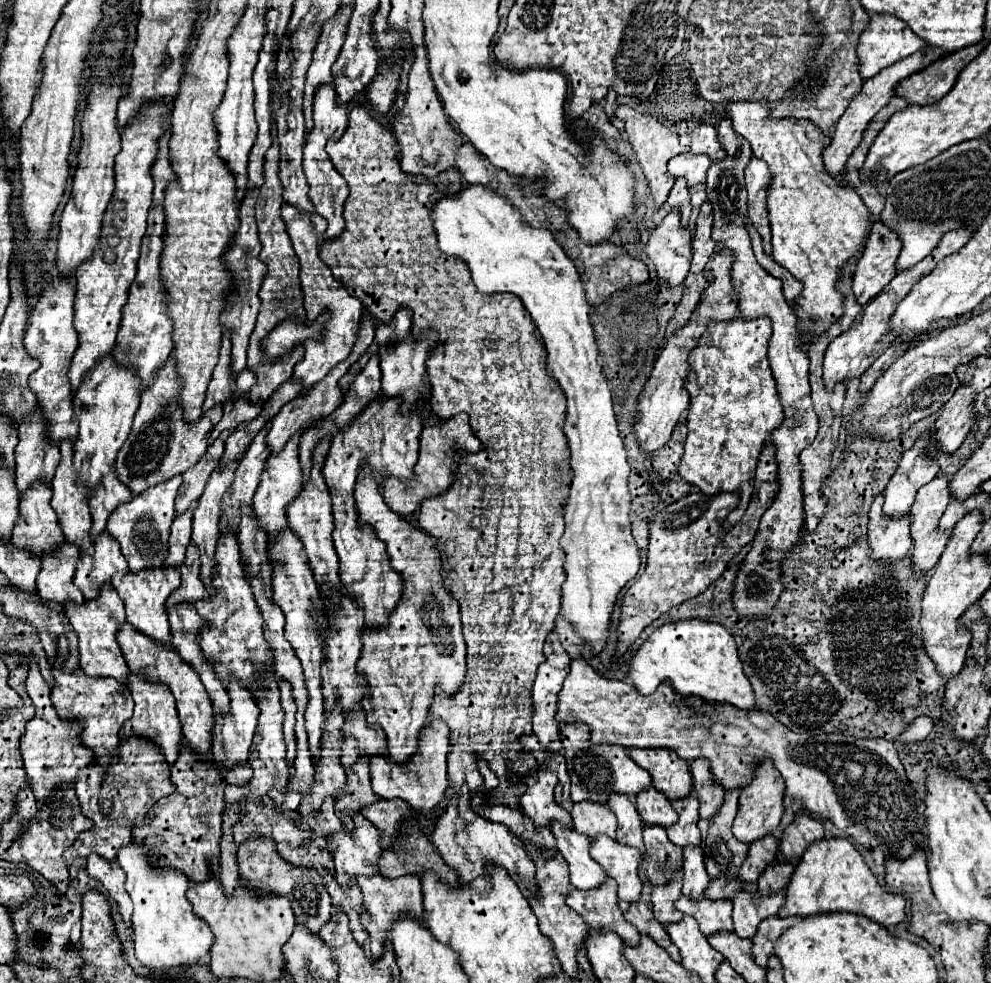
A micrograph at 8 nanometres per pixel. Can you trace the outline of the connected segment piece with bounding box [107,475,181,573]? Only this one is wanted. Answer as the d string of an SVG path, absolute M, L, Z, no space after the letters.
M177 475L171 481L165 481L163 485L155 485L143 491L141 495L133 497L133 501L117 507L109 517L107 533L115 537L115 541L121 545L121 553L127 559L131 573L163 567L167 559L167 547L169 547L169 529L175 517L173 501L177 497L179 485L181 485L181 477Z

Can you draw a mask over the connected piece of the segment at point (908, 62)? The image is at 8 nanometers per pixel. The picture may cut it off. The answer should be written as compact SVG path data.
M927 47L925 53L915 53L915 55L907 57L907 59L903 59L903 61L897 61L895 65L889 65L887 69L879 71L875 77L871 77L871 79L867 79L867 81L863 83L861 91L851 99L851 105L847 105L843 117L839 119L839 123L837 123L837 127L835 127L835 133L833 133L833 137L831 137L831 143L823 149L823 165L825 165L825 169L827 169L833 177L837 177L837 175L843 171L843 165L845 165L845 161L849 159L849 155L853 153L853 149L859 145L867 123L875 117L875 113L877 113L881 107L885 107L885 105L889 103L895 85L897 85L901 79L905 79L905 77L909 77L909 75L921 71L921 69L927 67L933 59L939 59L939 57L943 57L943 55L945 55L945 53L943 53L941 49L931 49L931 47Z

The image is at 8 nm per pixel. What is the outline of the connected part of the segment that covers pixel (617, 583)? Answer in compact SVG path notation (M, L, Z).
M463 183L463 189L457 195L441 197L435 201L435 207L431 207L431 221L435 225L439 249L445 255L459 257L467 263L479 293L515 293L521 297L547 349L547 373L559 383L567 397L567 419L563 431L569 441L573 479L567 507L563 511L565 533L561 537L561 547L567 555L563 565L567 571L567 581L563 583L561 611L575 627L577 635L593 645L593 653L599 653L607 639L607 627L615 599L625 583L637 575L641 559L629 527L631 497L627 489L629 465L625 459L625 445L617 429L611 389L597 361L597 343L589 321L591 307L585 297L585 283L581 281L573 261L555 241L553 233L549 229L531 229L531 225L523 225L521 211L515 209L515 205L511 205L505 197L499 197L499 193L491 191L487 185Z

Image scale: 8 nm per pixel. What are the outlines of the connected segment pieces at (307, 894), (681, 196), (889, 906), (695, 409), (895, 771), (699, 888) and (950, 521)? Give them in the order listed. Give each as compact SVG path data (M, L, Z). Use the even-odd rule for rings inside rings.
M257 837L257 839L247 839L239 851L237 851L237 861L239 861L239 875L241 875L241 883L247 885L249 889L253 889L257 895L281 895L287 897L293 903L293 913L297 917L297 921L301 921L311 933L319 935L319 929L323 929L323 925L327 925L327 921L331 921L331 913L333 913L333 905L329 899L329 893L319 877L319 873L315 869L307 869L307 867L295 867L285 863L277 849L275 843L267 837Z
M679 177L669 193L669 205L677 205L681 211L681 225L687 228L691 215L691 203L689 203L689 191L687 191L687 181L683 177Z
M845 837L841 839L823 839L813 843L801 857L791 883L785 893L785 907L779 911L779 917L811 917L819 913L855 913L865 915L867 919L883 925L893 931L897 923L905 919L905 899L897 893L883 891L877 883L871 869L865 865L861 853Z
M759 317L753 321L733 319L731 323L709 323L707 331L699 339L699 345L689 353L689 371L685 377L685 389L691 395L687 415L687 441L685 455L679 461L679 475L699 487L705 495L739 493L741 501L737 509L745 509L745 495L753 493L753 477L765 439L783 423L783 407L779 401L777 385L767 361L767 345L771 337L771 321Z
M571 659L569 675L559 691L559 703L555 713L557 723L585 723L591 729L591 743L599 745L623 745L623 747L667 747L673 749L681 759L695 761L705 757L711 761L713 779L725 789L743 789L755 777L755 769L763 759L771 759L777 771L785 779L785 795L799 801L809 813L817 813L829 819L837 829L841 829L853 843L867 849L881 849L885 857L907 859L925 841L925 803L917 797L915 787L905 775L903 763L891 741L881 737L859 739L843 733L795 733L783 727L771 713L751 709L743 711L733 705L709 705L707 701L679 699L669 681L663 681L653 695L639 695L637 689L625 681L609 681L593 671L585 659Z
M699 847L683 849L683 895L691 899L703 899L705 889L709 885L709 875L703 865L703 853Z
M951 501L951 503L947 505L947 511L943 513L943 517L941 517L941 521L939 521L939 529L953 529L955 523L957 523L963 515L967 515L967 513L969 513L969 509L965 507L965 503Z

